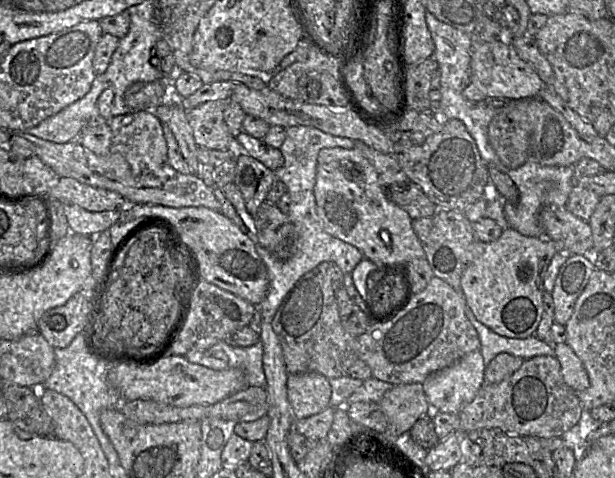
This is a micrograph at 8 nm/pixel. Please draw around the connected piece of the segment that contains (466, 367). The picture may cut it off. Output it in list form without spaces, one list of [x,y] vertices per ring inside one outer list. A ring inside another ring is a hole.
[[[474,350],[422,383],[433,411],[458,413],[470,403],[484,383],[485,364],[480,350]]]

